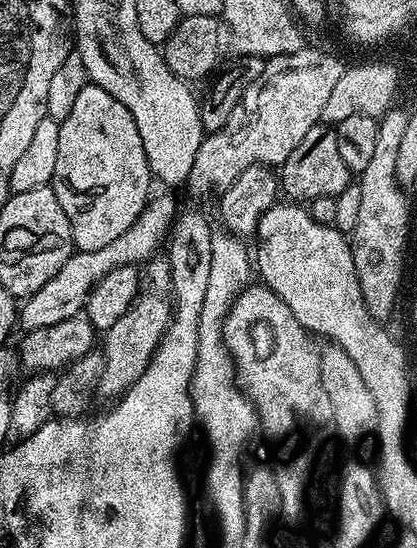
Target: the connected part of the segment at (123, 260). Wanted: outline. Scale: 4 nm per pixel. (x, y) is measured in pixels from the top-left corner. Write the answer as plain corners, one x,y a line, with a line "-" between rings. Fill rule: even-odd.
161,195
158,199
157,196
150,198
145,204
143,213
139,213
135,225
131,225
131,229
127,229
123,237
115,237
115,241
111,241
111,245
103,245
103,249
74,250
71,258
63,265
63,269
59,269
59,273
55,273
55,277
51,277
51,281
47,281
43,289
28,296
20,304
20,326
22,324
25,326
24,330
30,332
80,316
85,302
89,300
89,294
93,291
93,286
103,277
107,277
107,273
111,273
116,267
144,264
160,252
157,251
160,247
162,250
163,244
169,238
178,211
179,206
177,207
176,201
169,195

